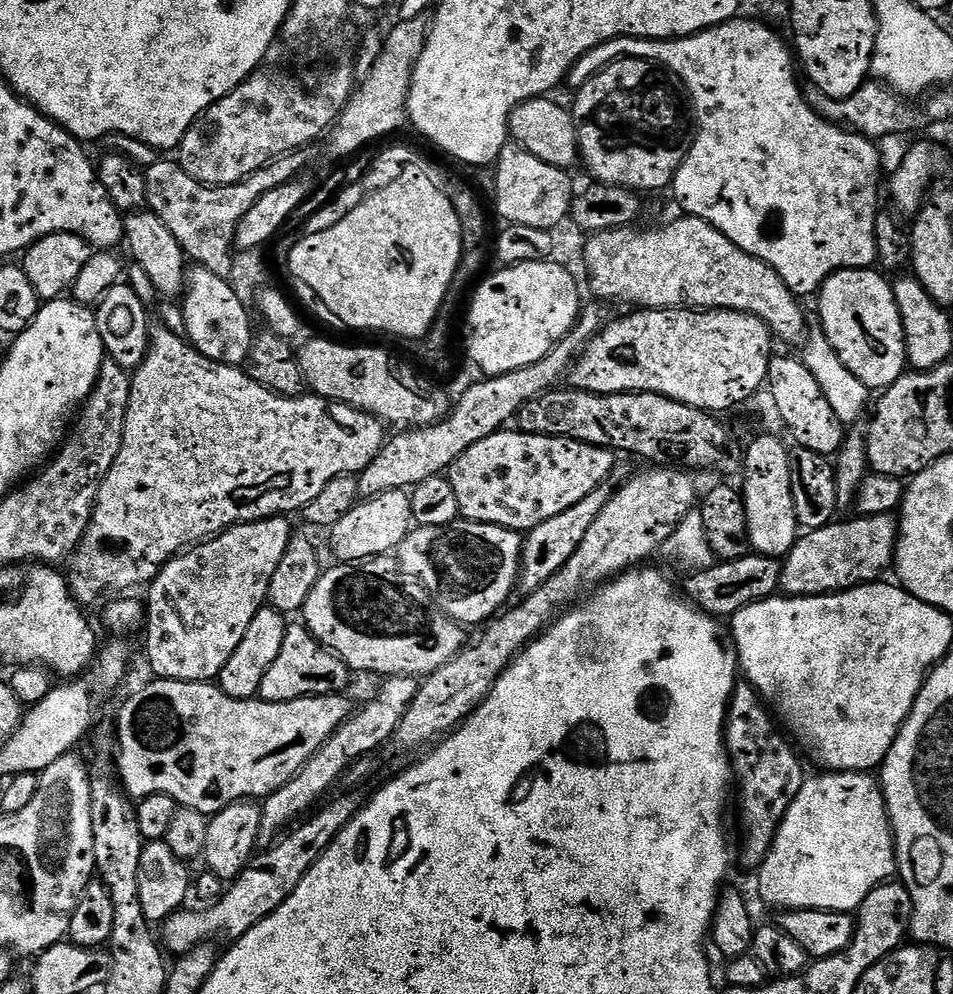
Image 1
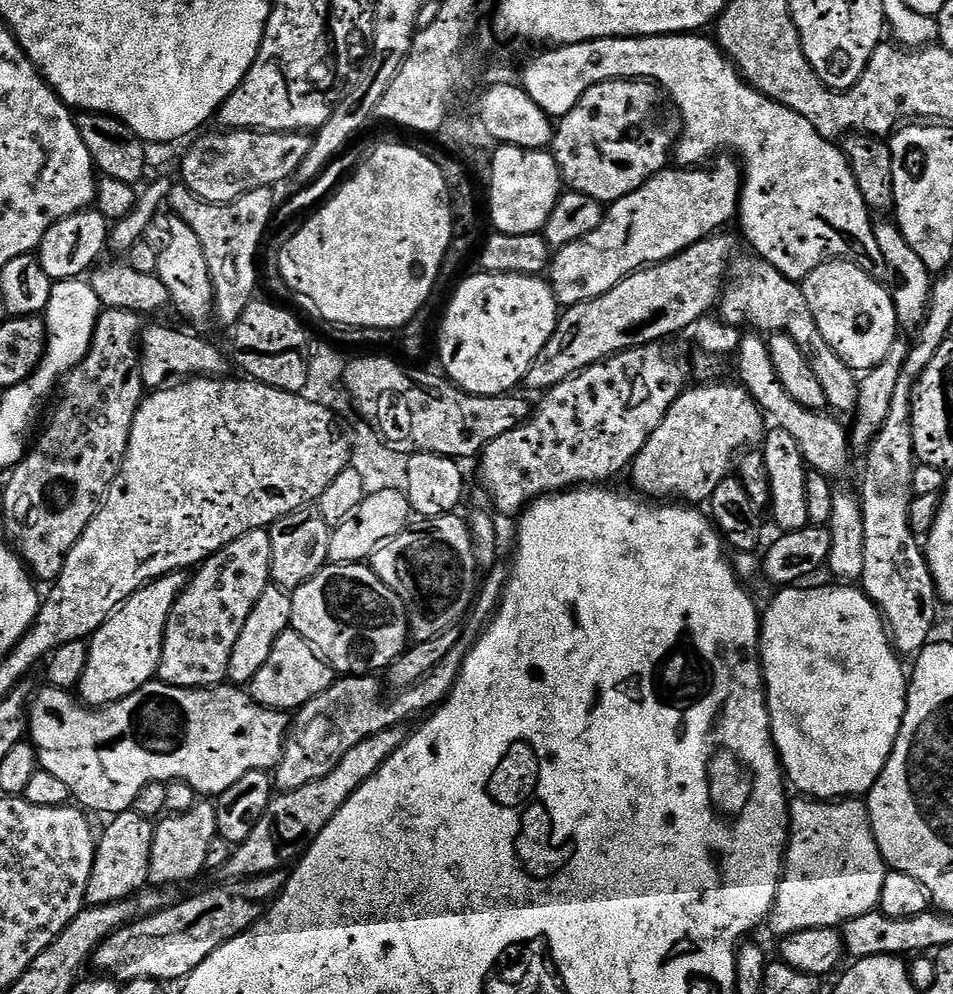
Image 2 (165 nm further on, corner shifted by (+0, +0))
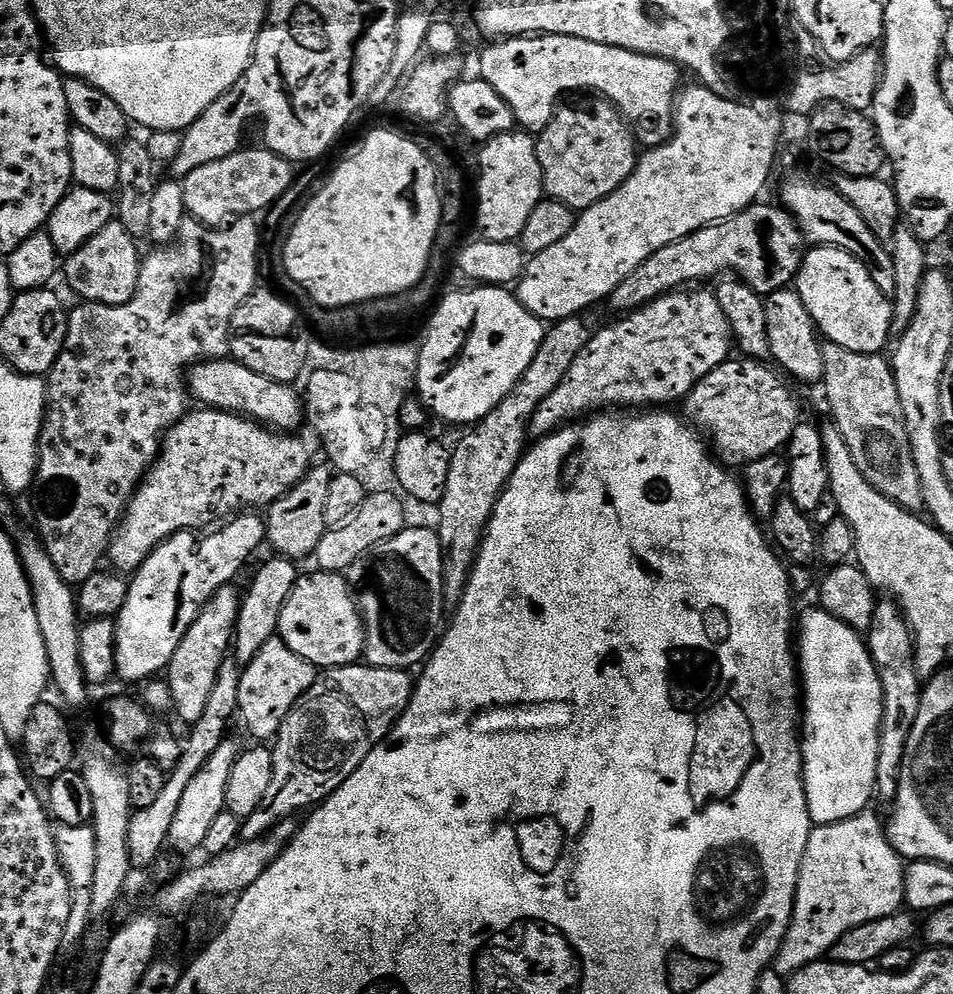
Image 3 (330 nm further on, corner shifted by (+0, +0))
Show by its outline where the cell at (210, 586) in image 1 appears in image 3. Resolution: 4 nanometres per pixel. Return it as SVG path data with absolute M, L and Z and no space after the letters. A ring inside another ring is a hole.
M232 586L219 588L206 602L198 618L194 618L182 642L178 642L178 650L174 650L174 658L170 658L166 669L173 709L184 708L187 704L196 704L197 709L202 709L210 699L210 690L214 690L214 678L218 678L218 670L225 656L229 655L236 635L236 619L240 613L242 596L234 589Z

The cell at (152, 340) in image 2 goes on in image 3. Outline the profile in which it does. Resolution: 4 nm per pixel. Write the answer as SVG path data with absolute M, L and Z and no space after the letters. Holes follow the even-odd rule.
M231 358L202 360L192 365L186 376L186 384L191 395L201 401L201 405L219 408L222 412L235 412L237 416L247 416L257 424L279 430L285 434L295 433L296 427L305 423L305 405L301 393L291 384L274 382L262 374L254 374L246 366Z

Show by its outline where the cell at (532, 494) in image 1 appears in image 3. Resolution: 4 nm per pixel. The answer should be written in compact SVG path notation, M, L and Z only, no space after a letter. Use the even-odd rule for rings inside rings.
M707 287L668 292L643 304L635 312L621 315L613 324L593 334L590 342L586 342L586 350L574 358L574 366L570 366L566 378L562 378L558 390L534 410L531 435L536 438L549 436L565 422L576 422L601 410L648 410L653 406L672 406L675 400L683 401L710 370L729 359L731 352L728 351L734 348L730 322L726 322L726 314L722 314L716 293L704 288Z

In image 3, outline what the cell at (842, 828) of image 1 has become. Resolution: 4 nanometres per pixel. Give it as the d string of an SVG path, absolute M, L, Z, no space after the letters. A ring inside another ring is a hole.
M865 810L842 822L813 827L806 842L806 854L800 863L792 921L774 961L776 973L785 978L793 976L798 970L802 970L802 966L810 966L816 960L825 959L842 938L842 934L854 930L854 926L862 926L866 922L874 922L878 918L886 918L901 911L905 907L905 867L904 857L894 850L888 840L885 825L872 810Z

